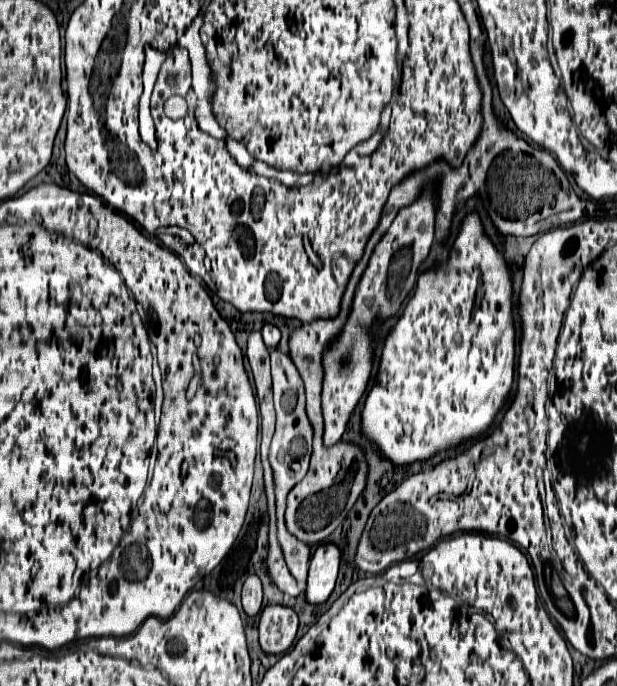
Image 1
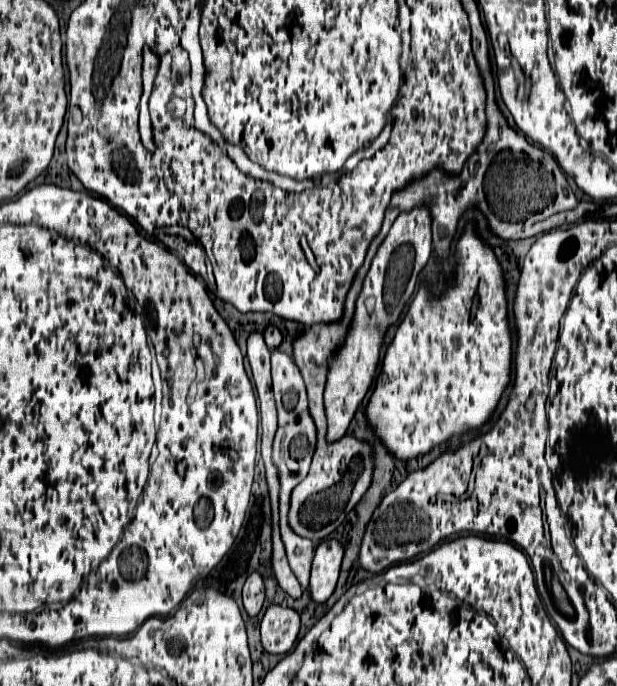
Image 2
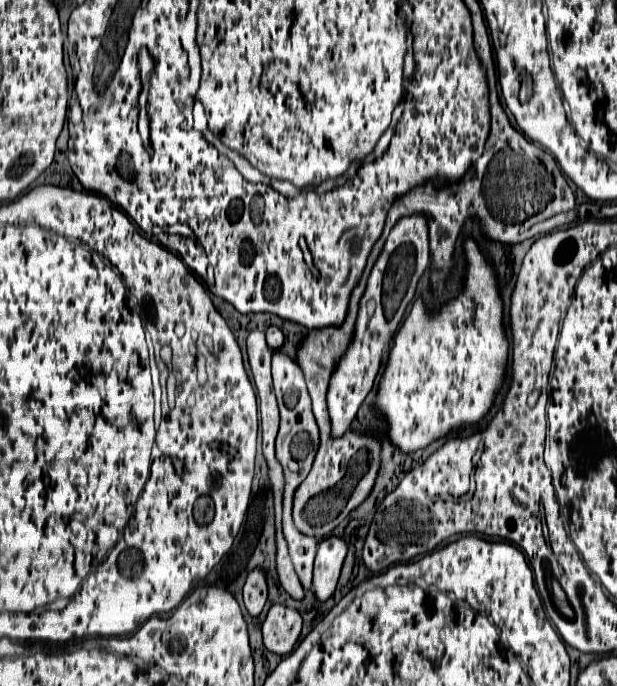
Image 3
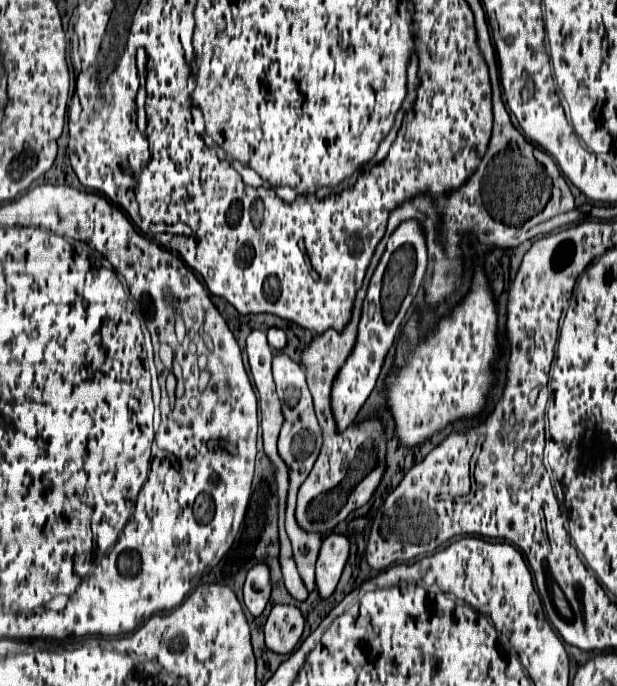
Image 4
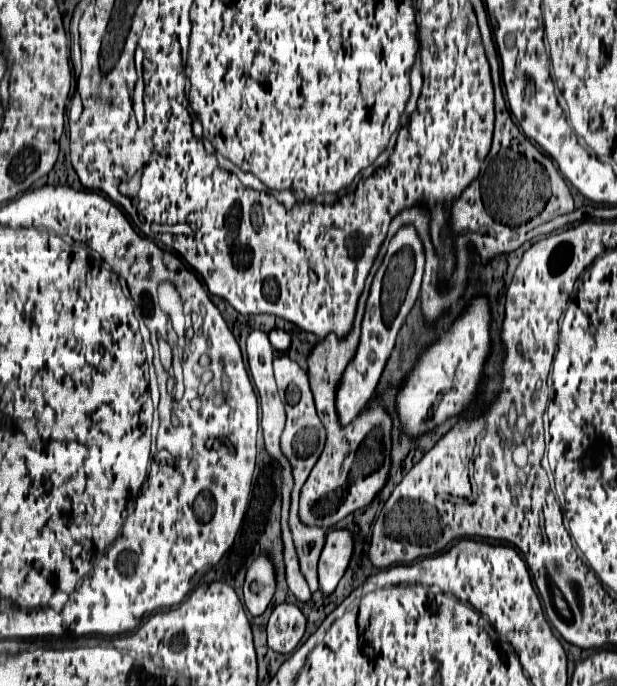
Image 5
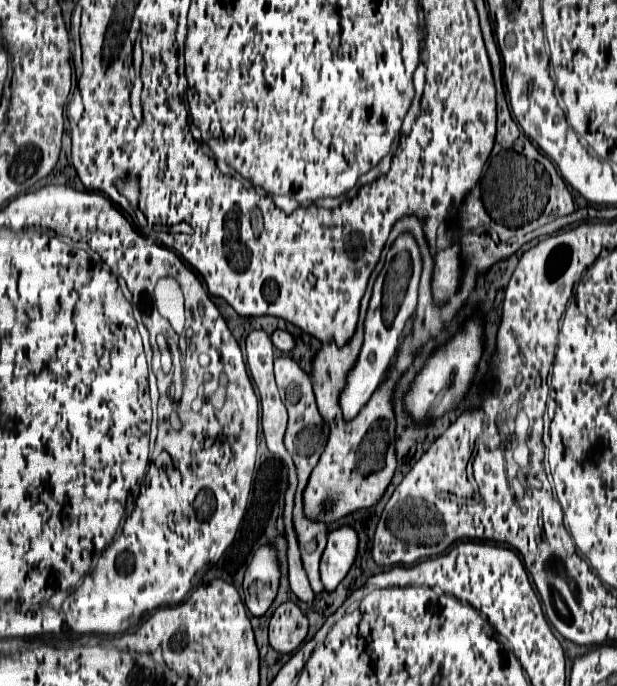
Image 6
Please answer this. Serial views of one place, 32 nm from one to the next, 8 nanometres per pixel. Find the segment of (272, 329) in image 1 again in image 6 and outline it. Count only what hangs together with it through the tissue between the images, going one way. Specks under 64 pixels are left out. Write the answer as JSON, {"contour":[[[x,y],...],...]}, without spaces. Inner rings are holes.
{"contour":[[[276,330],[272,334],[272,344],[280,350],[280,352],[290,352],[294,348],[294,338],[290,332],[286,330]]]}

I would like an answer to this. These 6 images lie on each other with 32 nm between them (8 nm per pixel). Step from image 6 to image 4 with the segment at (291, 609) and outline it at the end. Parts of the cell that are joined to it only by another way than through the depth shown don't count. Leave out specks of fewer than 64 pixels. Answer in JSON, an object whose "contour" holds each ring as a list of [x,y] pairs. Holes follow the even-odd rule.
{"contour":[[[274,604],[264,624],[266,648],[276,654],[290,654],[304,630],[304,618],[296,606]]]}

